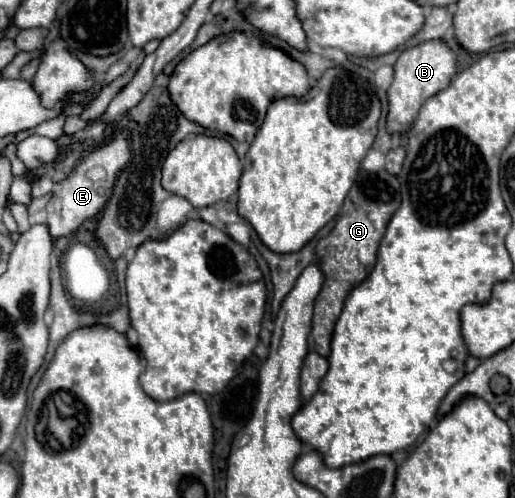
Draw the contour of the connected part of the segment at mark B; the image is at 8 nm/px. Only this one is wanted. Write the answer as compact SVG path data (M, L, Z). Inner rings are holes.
M427 41L427 43L421 43L417 47L403 51L395 63L395 79L387 91L387 103L389 103L387 131L405 133L415 121L421 105L429 97L443 91L451 83L455 71L457 71L455 53L443 41Z

